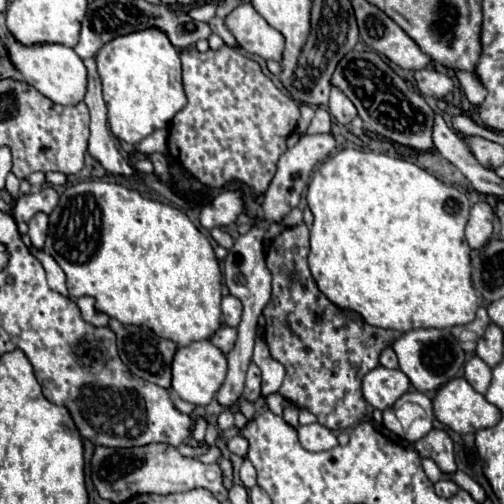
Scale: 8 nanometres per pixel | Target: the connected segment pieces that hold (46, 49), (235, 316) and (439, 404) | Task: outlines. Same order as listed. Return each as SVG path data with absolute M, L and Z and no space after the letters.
M8 34L8 40L12 40L12 42L6 42L6 50L8 50L10 62L14 64L20 80L28 82L40 94L44 94L46 98L50 98L56 104L72 106L84 98L86 68L70 46L64 46L64 44L30 44L30 46L26 46L22 42L16 42L12 38L12 34Z
M234 296L222 298L222 320L224 320L224 324L238 326L240 316L242 316L242 304L240 304L240 300L234 298Z
M454 378L438 388L432 406L436 418L458 434L490 428L500 420L500 410L478 394L464 378Z

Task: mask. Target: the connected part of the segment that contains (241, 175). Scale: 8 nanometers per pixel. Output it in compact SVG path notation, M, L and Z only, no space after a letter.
M230 46L208 50L204 54L196 48L186 48L180 52L180 58L188 104L170 122L170 156L210 188L224 188L230 182L242 182L250 186L256 196L262 196L276 174L280 154L286 150L286 138L296 130L296 122L300 116L298 104L288 94L278 90L254 60L242 56Z

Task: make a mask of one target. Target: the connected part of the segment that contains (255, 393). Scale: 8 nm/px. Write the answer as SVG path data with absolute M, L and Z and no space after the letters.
M250 364L246 374L246 386L244 386L244 398L254 402L260 398L260 368L256 364Z

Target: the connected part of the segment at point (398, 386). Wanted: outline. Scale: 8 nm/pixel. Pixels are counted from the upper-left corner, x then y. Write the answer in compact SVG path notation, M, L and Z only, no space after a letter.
M378 366L362 378L362 394L372 408L386 410L410 388L410 380L400 370Z

